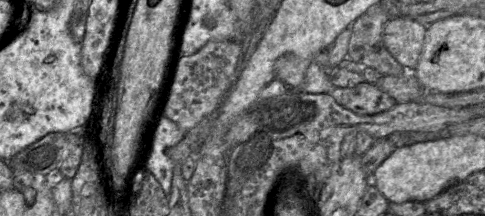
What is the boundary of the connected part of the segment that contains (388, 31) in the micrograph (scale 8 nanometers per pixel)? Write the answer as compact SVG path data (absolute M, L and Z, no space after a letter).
M392 18L384 27L383 41L392 56L408 71L416 69L427 25L408 18Z

